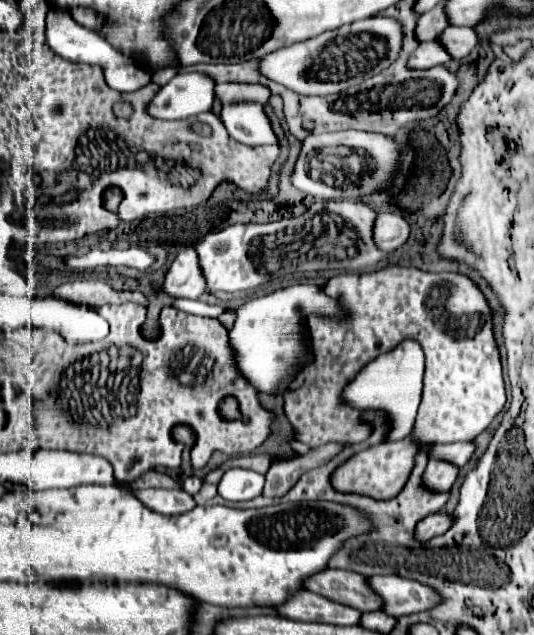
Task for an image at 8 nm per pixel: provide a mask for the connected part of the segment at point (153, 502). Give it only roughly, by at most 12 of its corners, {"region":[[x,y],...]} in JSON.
{"region":[[150,488],[134,492],[162,514],[182,514],[196,506],[180,490]]}

